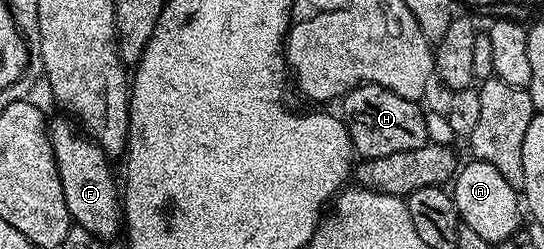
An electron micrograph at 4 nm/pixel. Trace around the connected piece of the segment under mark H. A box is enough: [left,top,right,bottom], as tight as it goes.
[342,84,429,159]

